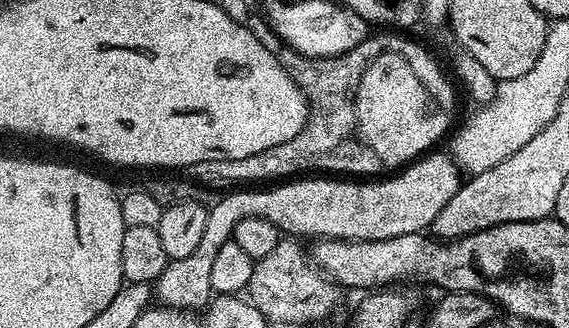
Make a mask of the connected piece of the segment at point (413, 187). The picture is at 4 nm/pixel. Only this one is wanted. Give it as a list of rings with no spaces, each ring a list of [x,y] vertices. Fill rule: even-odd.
[[[439,151],[431,152],[429,155],[423,156],[421,159],[415,160],[413,163],[407,164],[401,171],[395,172],[393,175],[386,175],[383,181],[362,181],[366,179],[334,179],[338,181],[329,181],[329,176],[326,175],[306,175],[301,179],[286,179],[281,183],[275,184],[275,189],[268,189],[272,187],[258,187],[255,193],[238,193],[242,191],[230,191],[222,197],[213,206],[212,204],[207,208],[206,214],[208,215],[208,223],[204,223],[204,235],[200,239],[196,251],[192,251],[192,255],[184,255],[184,259],[176,259],[175,261],[167,260],[164,271],[158,277],[156,282],[156,297],[158,297],[163,306],[172,309],[184,309],[187,311],[202,311],[209,305],[212,296],[212,283],[209,280],[212,276],[212,262],[216,259],[217,252],[220,247],[224,247],[224,243],[232,240],[234,235],[234,228],[236,223],[240,223],[240,219],[248,219],[249,217],[259,217],[260,219],[268,219],[268,223],[272,223],[283,234],[289,235],[294,239],[303,239],[302,237],[310,237],[309,239],[321,239],[327,237],[328,239],[340,239],[341,241],[383,241],[384,239],[396,239],[396,235],[412,235],[413,233],[421,233],[429,230],[434,224],[436,215],[440,215],[440,210],[443,209],[444,203],[448,203],[448,199],[452,199],[452,195],[456,195],[456,191],[461,187],[464,180],[463,174],[458,168],[458,164],[454,158],[447,155],[445,152],[438,153]]]

